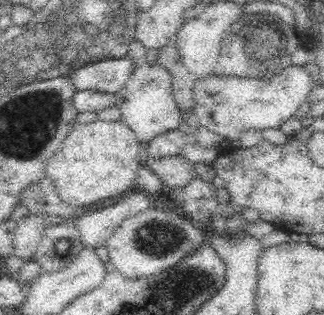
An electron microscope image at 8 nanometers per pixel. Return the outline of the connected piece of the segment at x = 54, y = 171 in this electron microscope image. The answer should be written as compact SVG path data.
M120 120L103 121L76 124L65 137L60 149L46 162L46 176L55 183L60 199L74 208L89 206L93 202L111 198L111 196L122 196L134 190L133 186L137 180L138 168L141 166L139 151L140 142L137 140L133 129Z

